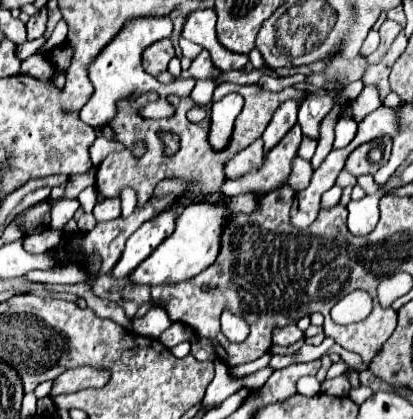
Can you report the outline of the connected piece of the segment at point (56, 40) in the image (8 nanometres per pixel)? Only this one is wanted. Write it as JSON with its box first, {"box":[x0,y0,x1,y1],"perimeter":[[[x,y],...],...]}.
{"box":[36,19,68,54],"perimeter":[[[62,19],[56,25],[55,30],[50,38],[47,39],[45,44],[37,51],[36,54],[44,54],[46,52],[50,52],[52,48],[62,44],[67,38],[67,33],[68,25],[66,24],[65,20]]]}

